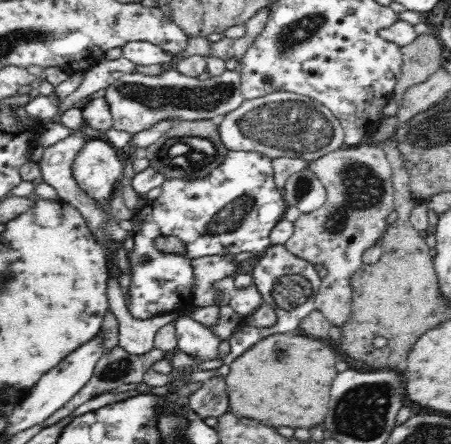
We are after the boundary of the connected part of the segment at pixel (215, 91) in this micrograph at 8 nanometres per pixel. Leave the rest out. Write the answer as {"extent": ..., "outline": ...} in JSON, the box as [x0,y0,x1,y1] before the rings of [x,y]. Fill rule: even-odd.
{"extent":[103,65,244,134],"outline":[[[171,65],[160,76],[145,76],[139,72],[123,74],[104,89],[103,97],[111,110],[112,128],[135,134],[161,119],[175,118],[176,126],[179,121],[211,120],[233,111],[244,100],[240,87],[241,72],[238,70],[227,70],[219,76],[197,78],[185,77]]]}

